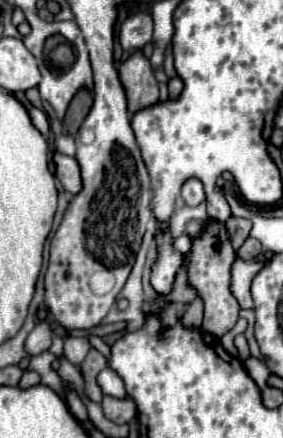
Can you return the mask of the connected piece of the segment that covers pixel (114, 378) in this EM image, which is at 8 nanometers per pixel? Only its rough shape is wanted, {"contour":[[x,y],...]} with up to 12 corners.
{"contour":[[104,368],[98,374],[98,386],[108,392],[108,386],[122,386],[122,378],[114,370]]}

